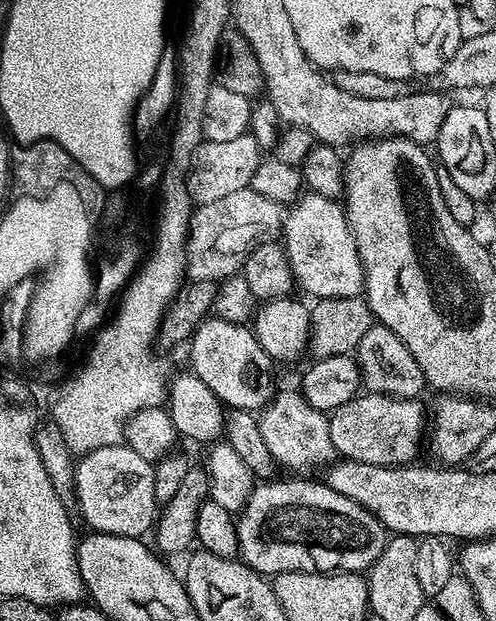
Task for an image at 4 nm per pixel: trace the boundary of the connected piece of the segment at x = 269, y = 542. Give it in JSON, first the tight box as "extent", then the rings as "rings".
{"extent":[235,479,378,577],"rings":[[[287,479],[263,483],[246,496],[237,515],[235,539],[239,542],[238,554],[242,562],[264,577],[287,570],[323,571],[323,559],[303,559],[303,503],[307,503],[307,507],[327,507],[327,511],[339,511],[339,535],[335,535],[334,542],[338,547],[344,546],[351,535],[351,519],[363,519],[363,523],[378,520],[363,506],[338,494],[323,481]]]}

